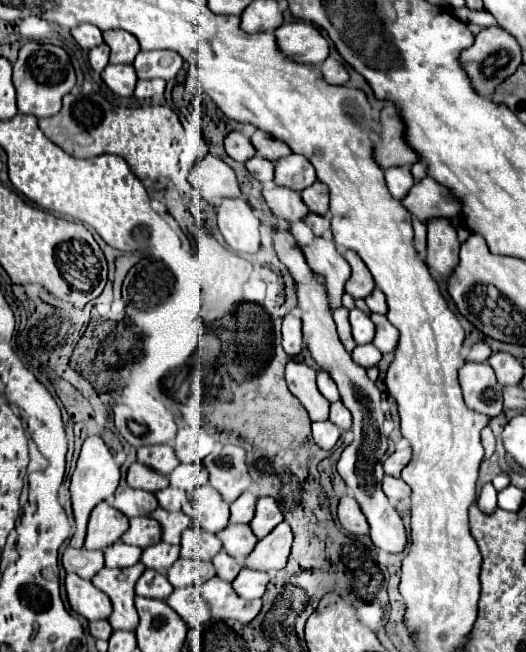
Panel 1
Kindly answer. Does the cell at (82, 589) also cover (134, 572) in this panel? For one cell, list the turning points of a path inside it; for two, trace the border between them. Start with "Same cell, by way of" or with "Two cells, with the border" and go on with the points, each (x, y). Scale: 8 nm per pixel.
Two cells, with the border (91, 580), (91, 583), (111, 600), (112, 613), (107, 620)

